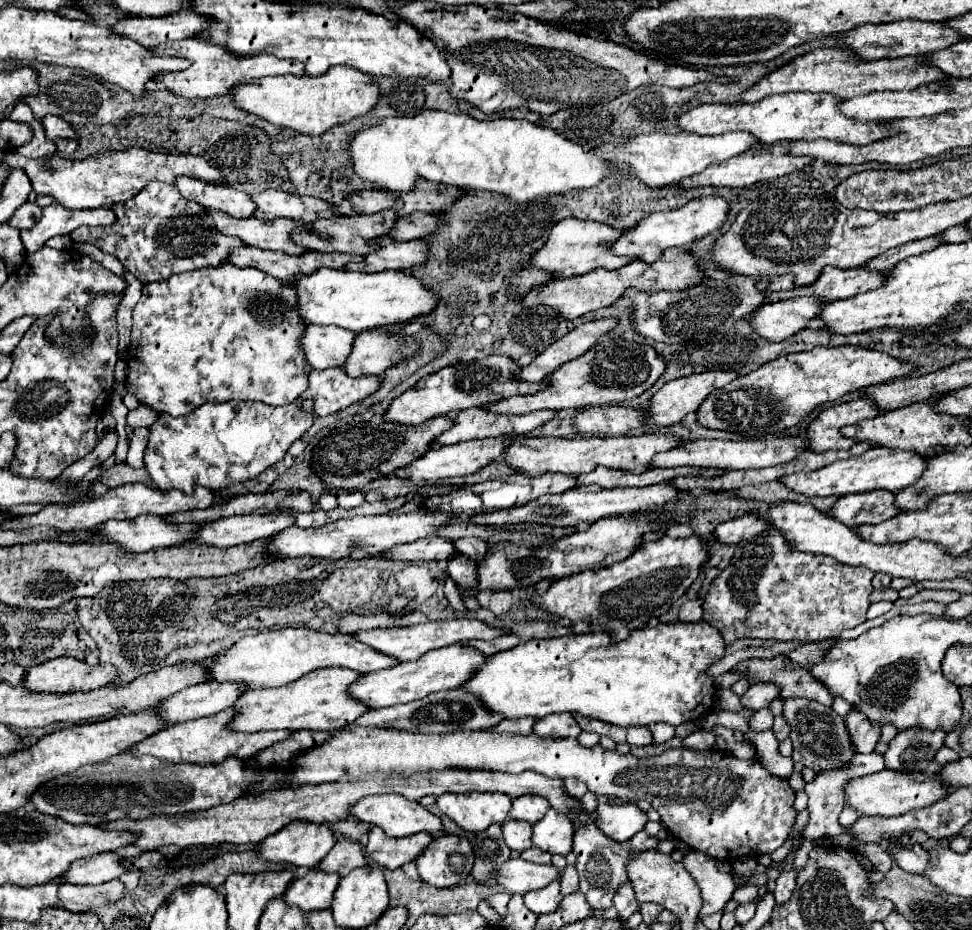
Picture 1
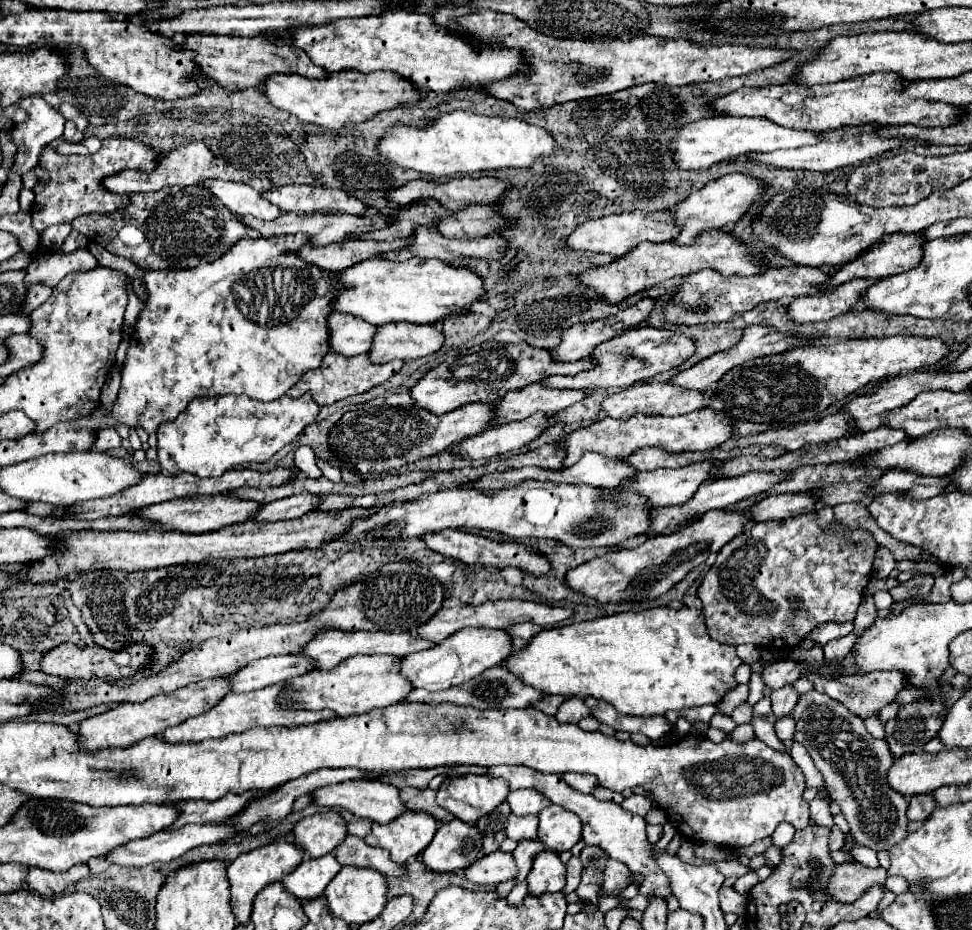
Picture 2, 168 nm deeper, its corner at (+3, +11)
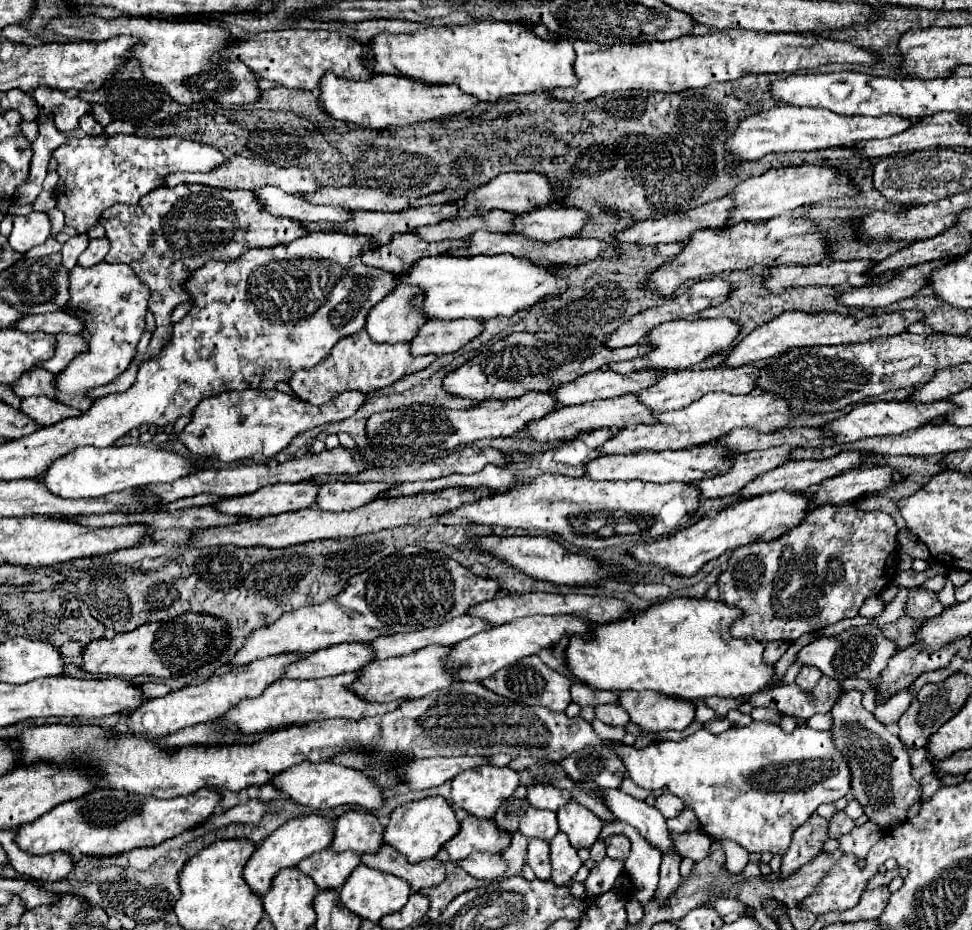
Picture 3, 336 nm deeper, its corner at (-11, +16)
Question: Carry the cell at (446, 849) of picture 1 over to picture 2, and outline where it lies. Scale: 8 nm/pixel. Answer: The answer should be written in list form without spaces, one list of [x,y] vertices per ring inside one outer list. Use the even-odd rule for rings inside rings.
[[[451,819],[443,823],[433,841],[423,849],[423,863],[431,873],[457,873],[467,869],[481,851],[475,825]]]

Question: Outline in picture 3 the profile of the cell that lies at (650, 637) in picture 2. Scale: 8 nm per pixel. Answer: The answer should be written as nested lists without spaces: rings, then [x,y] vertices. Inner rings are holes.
[[[669,598],[635,616],[629,616],[627,620],[595,626],[591,640],[579,640],[573,636],[567,648],[567,666],[575,678],[597,690],[655,690],[685,700],[701,700],[707,696],[739,698],[779,686],[781,678],[775,674],[775,666],[769,666],[763,660],[765,646],[753,638],[739,640],[731,636],[729,628],[741,616],[743,610],[719,600]]]

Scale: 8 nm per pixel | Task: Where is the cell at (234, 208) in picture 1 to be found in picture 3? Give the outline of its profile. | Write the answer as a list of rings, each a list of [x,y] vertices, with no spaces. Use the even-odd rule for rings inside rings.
[[[263,188],[263,192],[255,192],[265,208],[283,218],[299,220],[299,222],[349,222],[353,212],[341,206],[315,206],[309,204],[303,196],[291,196],[279,188]]]

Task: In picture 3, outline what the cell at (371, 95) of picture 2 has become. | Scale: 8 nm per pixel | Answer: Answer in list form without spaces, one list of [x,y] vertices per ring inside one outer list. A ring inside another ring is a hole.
[[[327,72],[327,76],[323,76],[321,80],[321,92],[319,92],[319,104],[327,114],[331,114],[337,120],[353,122],[373,130],[385,130],[391,126],[409,126],[415,122],[455,116],[471,110],[477,102],[479,100],[475,96],[467,96],[455,84],[425,84],[405,76],[387,76],[387,74],[377,74],[371,80],[353,82],[347,78],[337,78],[335,74]]]

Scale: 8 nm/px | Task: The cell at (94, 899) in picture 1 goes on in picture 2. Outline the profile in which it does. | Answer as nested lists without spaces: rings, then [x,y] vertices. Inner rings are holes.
[[[73,865],[73,869],[65,873],[49,873],[47,869],[31,869],[29,887],[43,897],[55,897],[55,895],[63,895],[69,887],[77,885],[89,875],[91,871],[87,865]]]

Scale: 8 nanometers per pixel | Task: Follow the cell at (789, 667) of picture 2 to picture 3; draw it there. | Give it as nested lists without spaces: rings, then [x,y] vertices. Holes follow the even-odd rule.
[[[857,626],[849,628],[837,636],[821,636],[809,642],[797,656],[797,662],[817,666],[825,676],[835,680],[847,678],[861,678],[861,680],[877,680],[879,674],[885,670],[887,660],[897,652],[897,644],[889,640],[879,626]]]

